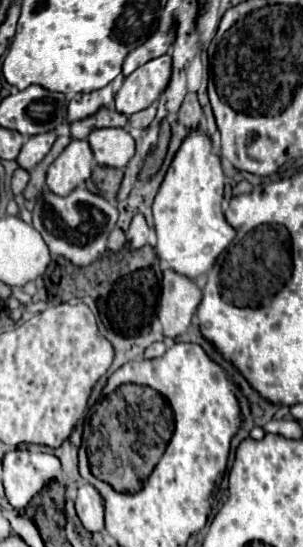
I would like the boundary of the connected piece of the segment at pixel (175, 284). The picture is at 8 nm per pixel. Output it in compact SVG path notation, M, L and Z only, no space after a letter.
M172 269L164 271L162 285L164 289L158 311L162 335L176 339L188 331L192 317L200 305L202 293L192 279L184 279L184 275L176 275Z

